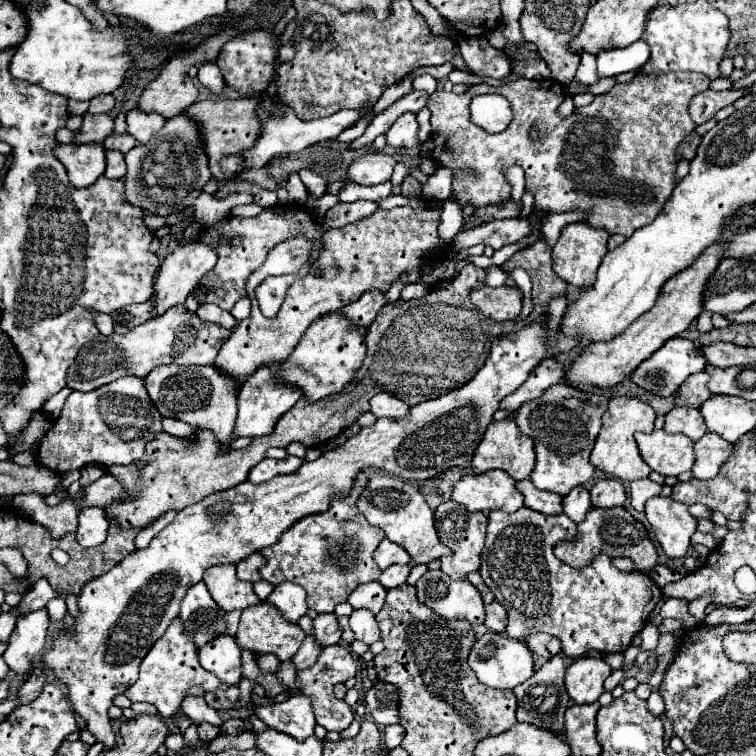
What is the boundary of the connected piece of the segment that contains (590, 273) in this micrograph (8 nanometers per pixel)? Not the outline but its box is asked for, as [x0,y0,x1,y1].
[552,223,608,287]

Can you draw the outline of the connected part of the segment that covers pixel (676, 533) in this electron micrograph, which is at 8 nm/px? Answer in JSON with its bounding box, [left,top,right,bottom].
[644,495,696,559]

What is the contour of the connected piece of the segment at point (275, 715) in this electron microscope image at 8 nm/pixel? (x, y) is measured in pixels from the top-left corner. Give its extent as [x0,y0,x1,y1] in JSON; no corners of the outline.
[233,678,316,741]

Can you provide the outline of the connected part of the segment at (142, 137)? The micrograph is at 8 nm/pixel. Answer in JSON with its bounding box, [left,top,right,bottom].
[126,109,166,143]

